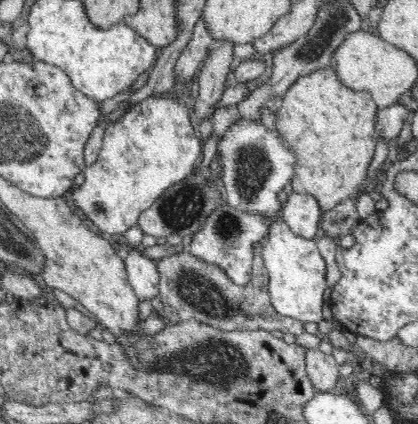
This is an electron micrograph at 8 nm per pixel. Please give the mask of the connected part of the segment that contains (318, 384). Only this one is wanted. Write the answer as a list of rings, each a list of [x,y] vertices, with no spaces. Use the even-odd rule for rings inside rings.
[[[318,347],[307,350],[305,368],[316,391],[337,392],[342,377],[332,354],[324,354]]]

